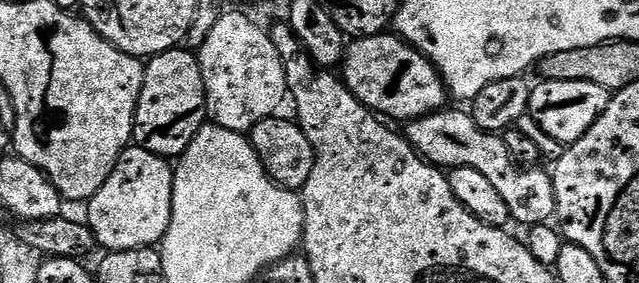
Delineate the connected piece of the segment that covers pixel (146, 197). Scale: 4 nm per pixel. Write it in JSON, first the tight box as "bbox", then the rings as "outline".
{"bbox":[88,147,174,252],"outline":[[[130,147],[122,153],[107,183],[103,183],[88,201],[88,226],[97,236],[97,244],[102,250],[121,252],[157,247],[166,240],[173,214],[174,172],[174,166],[166,158],[146,149]]]}

